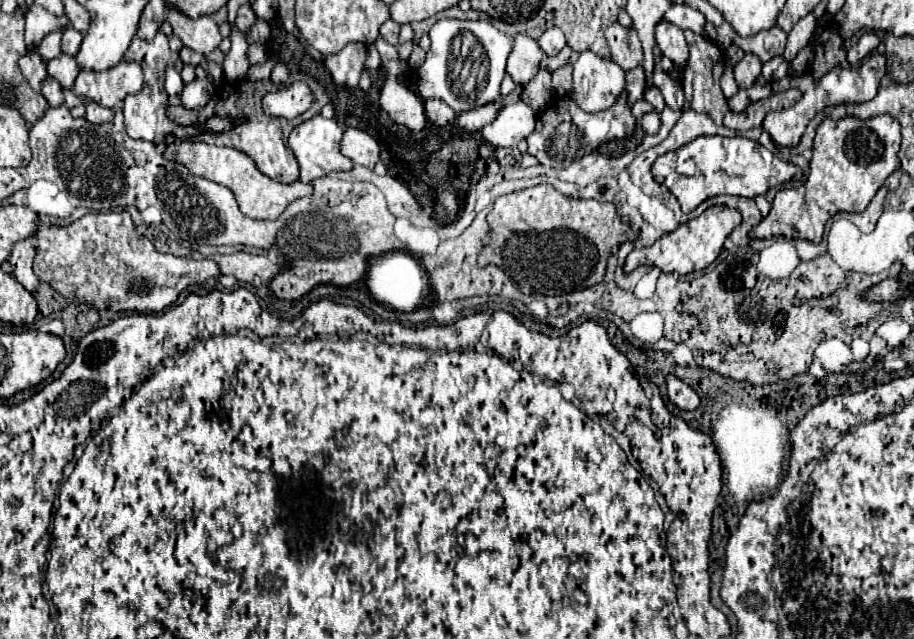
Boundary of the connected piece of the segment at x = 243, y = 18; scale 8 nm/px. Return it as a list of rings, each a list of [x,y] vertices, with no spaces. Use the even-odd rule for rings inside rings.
[[[244,4],[240,10],[238,10],[238,16],[236,16],[236,26],[242,30],[242,32],[248,32],[254,24],[256,24],[256,14],[252,10],[250,4]]]

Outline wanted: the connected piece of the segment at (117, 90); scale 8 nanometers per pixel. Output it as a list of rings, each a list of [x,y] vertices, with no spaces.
[[[126,62],[96,72],[96,70],[80,70],[72,92],[76,96],[84,96],[94,100],[106,108],[114,108],[128,94],[138,92],[142,88],[142,68],[138,62]]]

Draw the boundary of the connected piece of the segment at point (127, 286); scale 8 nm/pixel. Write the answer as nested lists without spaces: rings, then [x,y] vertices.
[[[126,210],[86,214],[66,228],[38,228],[38,252],[34,272],[66,298],[76,298],[96,310],[154,314],[174,304],[188,284],[218,278],[220,266],[210,260],[160,254],[152,242],[140,236]]]

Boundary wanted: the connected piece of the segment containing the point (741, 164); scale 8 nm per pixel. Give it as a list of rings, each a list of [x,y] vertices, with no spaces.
[[[698,136],[694,142],[674,152],[666,152],[658,156],[656,162],[652,164],[652,176],[656,182],[666,184],[668,190],[678,198],[682,212],[690,214],[706,198],[712,198],[718,194],[756,198],[758,194],[766,194],[770,188],[782,182],[800,180],[802,170],[790,162],[780,160],[762,144],[742,136],[736,136],[736,138]]]

